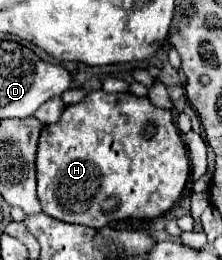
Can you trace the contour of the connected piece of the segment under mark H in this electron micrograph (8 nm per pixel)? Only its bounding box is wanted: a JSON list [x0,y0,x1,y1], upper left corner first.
[36,90,190,228]

